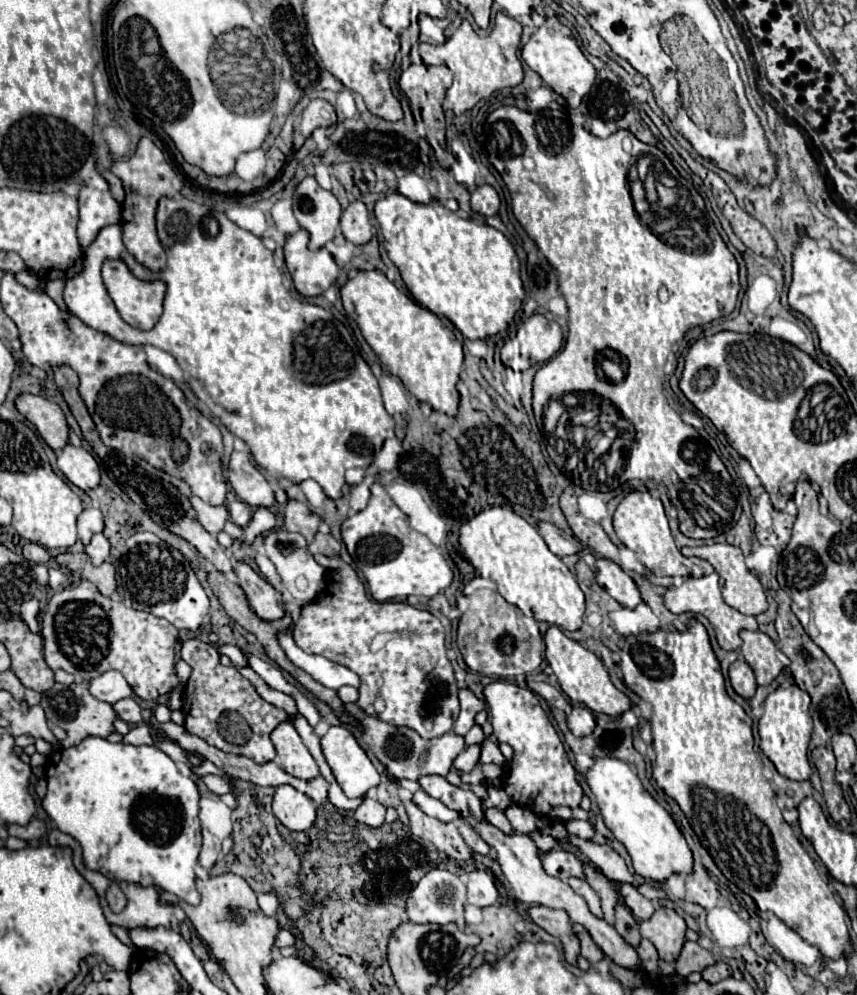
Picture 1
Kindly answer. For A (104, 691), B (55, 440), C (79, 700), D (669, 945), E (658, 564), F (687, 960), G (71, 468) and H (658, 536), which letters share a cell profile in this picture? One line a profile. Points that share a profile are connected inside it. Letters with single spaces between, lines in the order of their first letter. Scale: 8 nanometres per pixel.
A
B
C
D
E H
F
G

